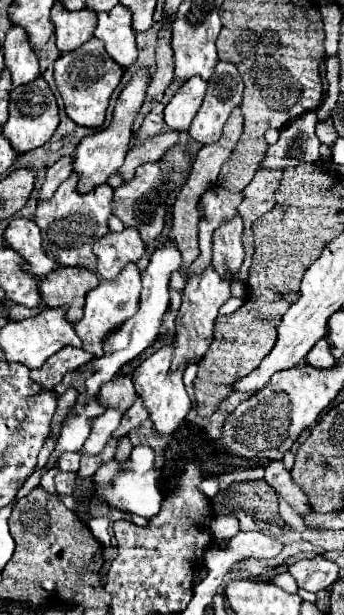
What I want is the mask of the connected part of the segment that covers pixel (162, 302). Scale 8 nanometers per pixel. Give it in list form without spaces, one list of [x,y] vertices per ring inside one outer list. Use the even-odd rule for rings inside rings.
[[[167,240],[161,248],[157,248],[153,252],[147,270],[141,274],[141,278],[143,278],[143,290],[141,290],[141,304],[139,304],[137,314],[133,318],[129,318],[125,324],[121,324],[119,330],[115,330],[113,334],[109,334],[109,338],[105,340],[105,356],[93,358],[89,362],[93,368],[97,368],[97,372],[87,380],[87,392],[89,394],[99,392],[101,384],[107,382],[107,380],[111,380],[119,372],[119,368],[123,364],[127,364],[129,360],[133,360],[135,356],[139,356],[147,346],[153,344],[153,340],[157,338],[161,316],[169,308],[169,292],[167,292],[169,276],[171,276],[173,270],[181,268],[181,262],[183,262],[181,254],[179,254],[179,250],[177,250],[177,246],[175,246],[173,240]]]

